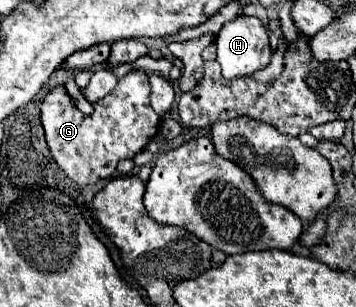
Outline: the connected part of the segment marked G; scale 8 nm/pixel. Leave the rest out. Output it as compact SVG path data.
M130 71L124 75L116 89L98 99L88 119L76 105L64 86L52 87L40 105L40 121L44 127L46 143L56 165L78 185L90 185L114 175L118 161L134 159L158 133L160 117L150 107L150 83L144 71Z

